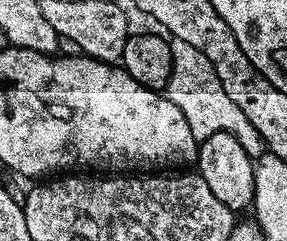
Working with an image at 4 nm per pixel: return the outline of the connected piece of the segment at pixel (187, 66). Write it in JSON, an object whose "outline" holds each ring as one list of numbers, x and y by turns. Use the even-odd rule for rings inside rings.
{"outline":[[173,39,170,42,172,52,172,76,168,80,165,88,166,97,184,112,184,120,188,120,188,128,192,128,192,136,199,140,212,136,216,132,228,132,244,144,244,152,248,152,250,157,257,160,267,153,266,141,252,128,252,120,236,108,236,103,228,97,228,92,224,92,224,84,220,84,220,76,216,76,216,68,200,52,200,48,192,48,192,44,184,44,180,39]]}

